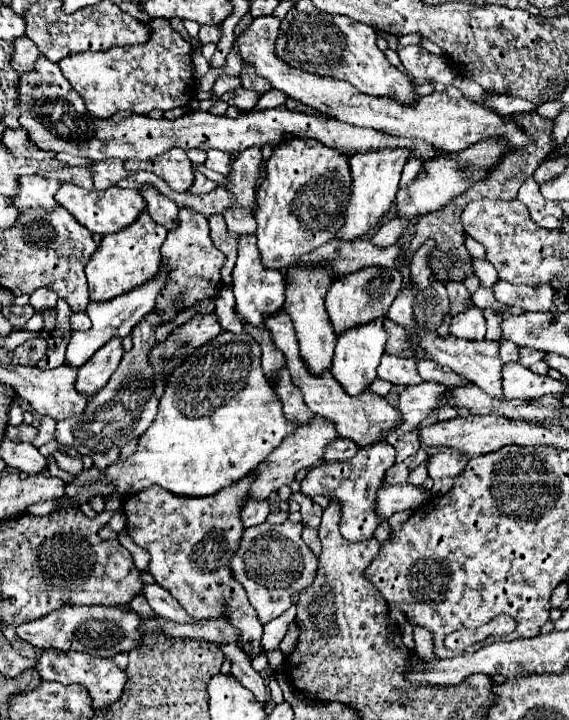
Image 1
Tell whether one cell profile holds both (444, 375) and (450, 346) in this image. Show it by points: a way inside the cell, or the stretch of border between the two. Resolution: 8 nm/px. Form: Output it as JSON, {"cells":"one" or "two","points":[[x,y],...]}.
{"cells":"two","points":[[430,358],[445,367],[450,367],[461,377],[468,379],[470,383]]}

